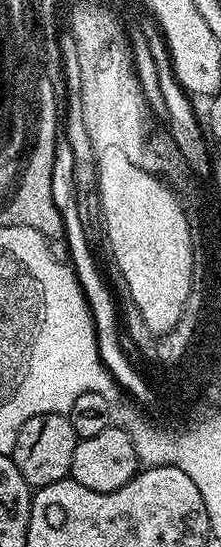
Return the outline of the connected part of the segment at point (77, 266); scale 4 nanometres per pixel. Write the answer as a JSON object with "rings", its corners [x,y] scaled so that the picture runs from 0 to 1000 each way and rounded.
{"rings":[[[299,250],[262,252],[249,265],[249,302],[231,302],[231,360],[249,360],[249,375],[267,382],[276,402],[294,413],[285,437],[290,442],[312,442],[312,459],[330,464],[321,486],[348,512],[367,516],[367,528],[385,536],[385,545],[403,550],[403,567],[421,570],[421,596],[439,601],[439,636],[457,647],[457,665],[493,676],[502,689],[561,720],[570,715],[602,729],[656,729],[670,722],[683,722],[683,709],[661,687],[620,680],[615,667],[584,658],[584,649],[566,644],[561,631],[548,629],[548,612],[529,607],[529,561],[511,556],[511,539],[475,527],[475,517],[457,512],[452,499],[439,497],[443,475],[380,463],[385,446],[371,442],[362,426],[371,406],[357,404],[344,380],[335,307],[339,296],[321,260]]]}

